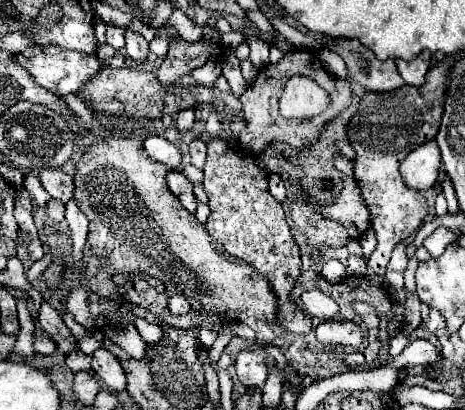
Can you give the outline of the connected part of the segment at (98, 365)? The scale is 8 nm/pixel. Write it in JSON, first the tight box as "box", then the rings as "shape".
{"box":[93,348,127,392],"shape":[[[99,348],[93,354],[93,372],[113,390],[113,392],[123,392],[127,382],[125,382],[125,370],[121,368],[119,360],[115,354],[111,354],[105,348]]]}

